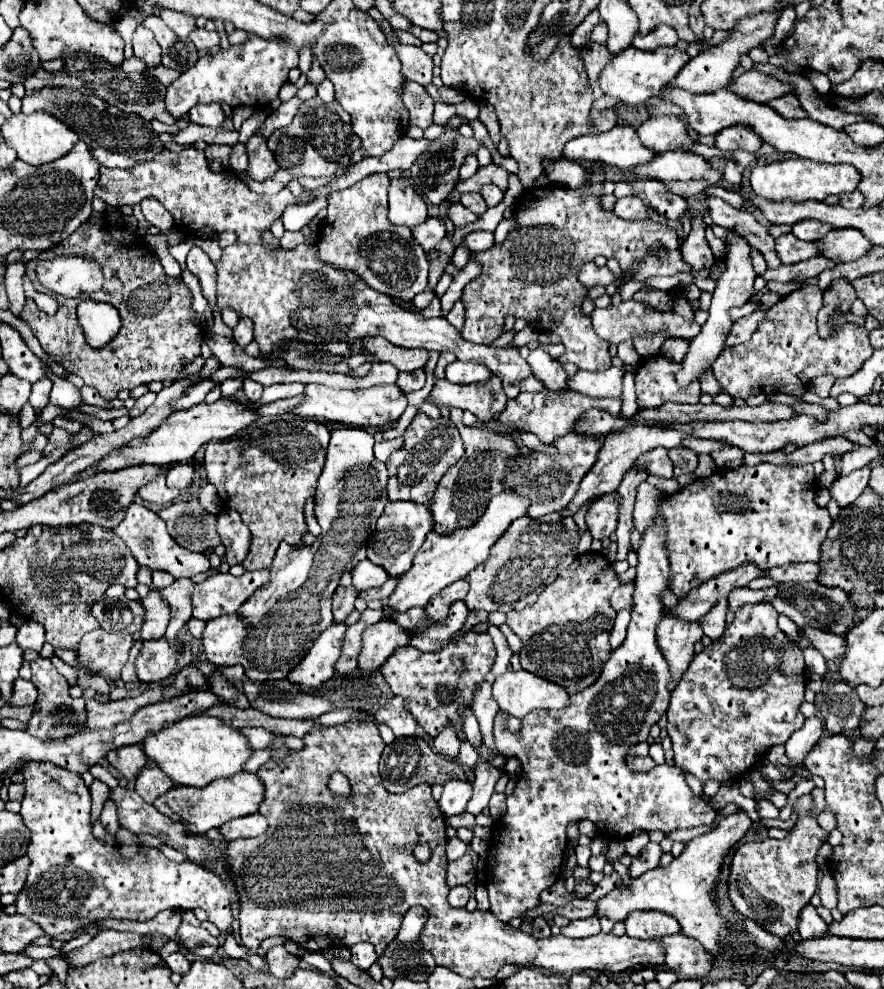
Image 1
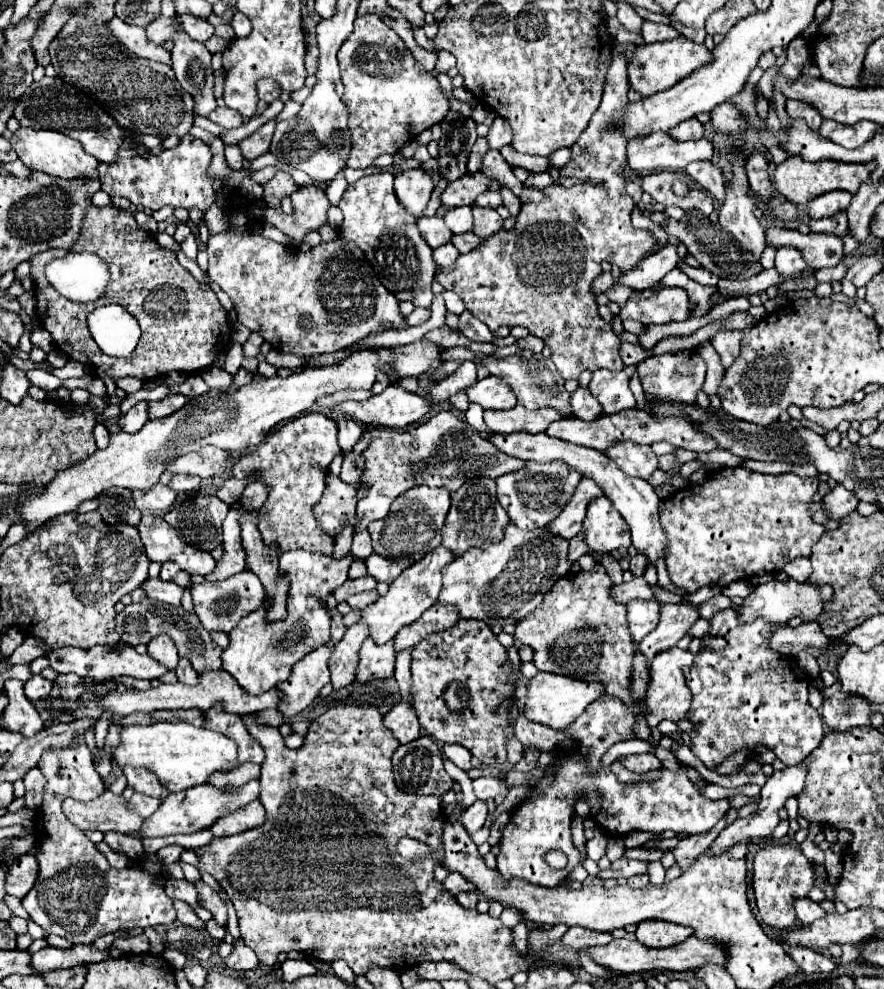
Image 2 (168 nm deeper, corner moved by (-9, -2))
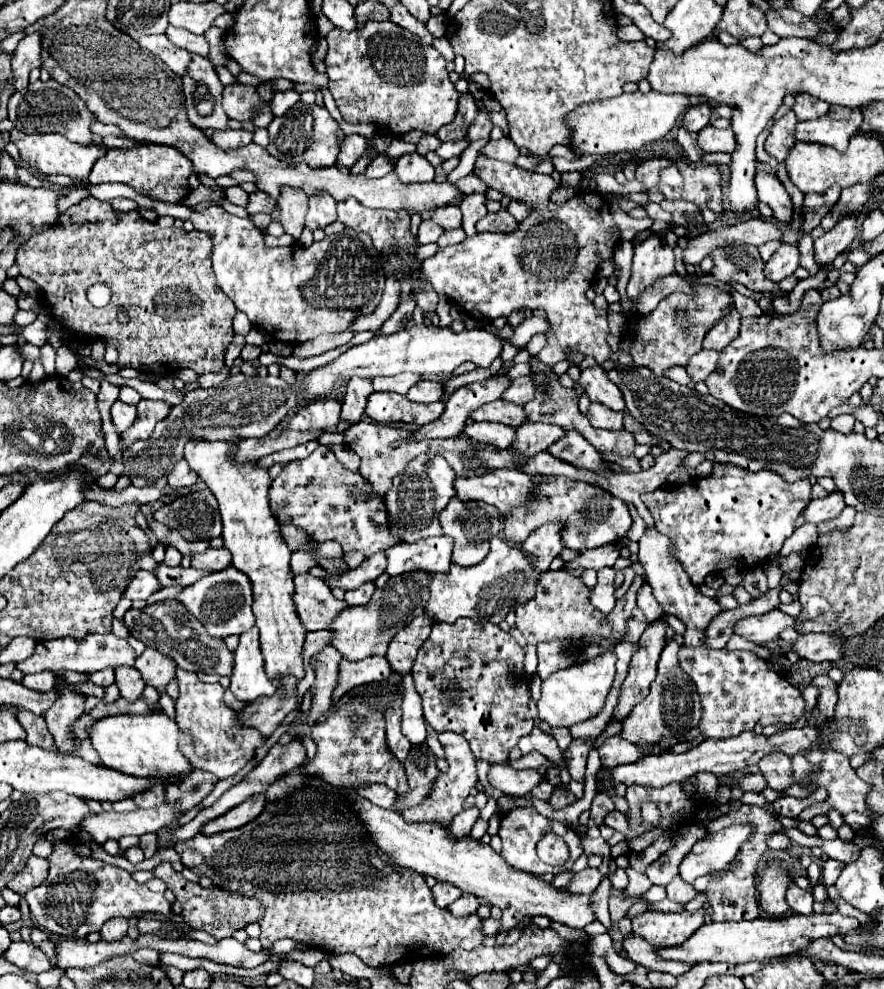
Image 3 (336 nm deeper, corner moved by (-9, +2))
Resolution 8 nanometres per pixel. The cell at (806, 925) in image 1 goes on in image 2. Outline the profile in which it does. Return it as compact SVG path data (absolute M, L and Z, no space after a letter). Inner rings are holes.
M801 898L799 902L795 902L795 912L803 926L811 926L815 920L827 916L827 912L817 902L813 902L809 898Z

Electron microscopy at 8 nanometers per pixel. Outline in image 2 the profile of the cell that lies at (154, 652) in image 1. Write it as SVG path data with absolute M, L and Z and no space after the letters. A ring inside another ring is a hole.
M93 646L89 650L59 648L59 650L51 650L51 654L47 654L47 658L55 672L73 672L77 676L91 676L97 680L107 680L107 678L115 678L115 676L157 680L167 672L167 668L161 662L157 662L149 654L137 654L135 648L131 648L131 646L123 646L123 650L119 654L115 654L113 650L107 650L107 646Z

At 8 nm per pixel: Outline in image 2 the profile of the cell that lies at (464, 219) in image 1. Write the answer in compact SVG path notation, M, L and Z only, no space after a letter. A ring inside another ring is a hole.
M459 206L455 210L449 210L443 220L451 228L453 234L465 234L465 232L469 232L473 228L471 206Z

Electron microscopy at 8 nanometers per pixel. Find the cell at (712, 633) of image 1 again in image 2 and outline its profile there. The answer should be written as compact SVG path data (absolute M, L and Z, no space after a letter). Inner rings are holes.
M699 618L699 622L695 622L695 626L687 634L691 634L693 638L703 638L705 634L709 634L709 628L711 628L711 622L705 618Z

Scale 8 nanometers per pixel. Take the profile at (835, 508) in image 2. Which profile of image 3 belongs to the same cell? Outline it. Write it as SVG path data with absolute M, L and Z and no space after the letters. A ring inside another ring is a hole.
M837 490L831 492L827 498L819 498L819 500L811 500L809 506L805 508L803 516L805 516L805 522L811 522L811 524L819 524L819 522L825 522L825 520L833 520L841 514L841 510L845 508L845 500L843 500L843 494L839 494Z

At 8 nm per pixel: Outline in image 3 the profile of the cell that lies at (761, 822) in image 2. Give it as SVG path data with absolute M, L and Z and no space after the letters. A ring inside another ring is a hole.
M731 826L715 834L715 838L699 840L681 860L679 876L685 882L693 884L699 876L705 876L707 872L717 868L725 868L739 852L739 846L743 844L743 838L747 838L747 834L751 834L751 826Z

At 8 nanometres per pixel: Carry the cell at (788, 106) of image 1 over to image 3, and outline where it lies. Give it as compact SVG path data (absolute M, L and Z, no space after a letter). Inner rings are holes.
M797 94L793 112L795 112L797 120L811 120L811 118L819 118L819 116L827 114L829 104L819 98L813 98L811 94Z

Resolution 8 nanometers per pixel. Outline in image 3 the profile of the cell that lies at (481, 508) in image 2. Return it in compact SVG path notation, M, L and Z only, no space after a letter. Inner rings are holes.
M453 498L443 514L439 516L441 528L447 536L455 540L453 562L459 566L475 566L489 554L489 540L501 532L501 514L495 506L487 506L485 502L459 502Z

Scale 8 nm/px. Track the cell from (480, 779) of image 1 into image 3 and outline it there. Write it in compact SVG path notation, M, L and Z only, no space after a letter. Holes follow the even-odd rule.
M469 808L469 810L463 810L463 812L459 812L455 818L453 818L453 822L449 824L449 836L455 840L455 838L465 838L465 836L469 836L469 832L471 832L471 828L473 828L473 824L477 822L477 816L479 816L479 810L477 808Z

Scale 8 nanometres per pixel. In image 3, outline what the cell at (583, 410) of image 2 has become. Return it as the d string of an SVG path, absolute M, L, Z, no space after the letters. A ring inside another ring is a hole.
M591 404L587 418L591 422L591 426L595 428L605 428L605 430L625 430L625 410L621 412L613 412L611 408L603 406L603 404Z

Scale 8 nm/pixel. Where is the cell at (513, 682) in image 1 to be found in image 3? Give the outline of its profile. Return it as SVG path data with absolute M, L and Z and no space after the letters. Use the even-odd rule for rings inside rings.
M607 650L605 654L599 654L583 664L551 674L543 682L541 698L537 702L539 718L545 720L553 728L561 728L561 726L573 726L577 722L597 716L605 708L605 698L615 678L615 662L617 662L615 650Z

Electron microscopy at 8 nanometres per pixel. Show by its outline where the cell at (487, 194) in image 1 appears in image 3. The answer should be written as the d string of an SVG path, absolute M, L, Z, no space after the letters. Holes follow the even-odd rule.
M469 194L469 196L463 196L463 200L459 202L459 208L461 208L462 225L467 236L473 236L477 230L475 230L475 224L477 220L481 220L485 214L487 214L487 208L485 208L485 196L483 194Z

